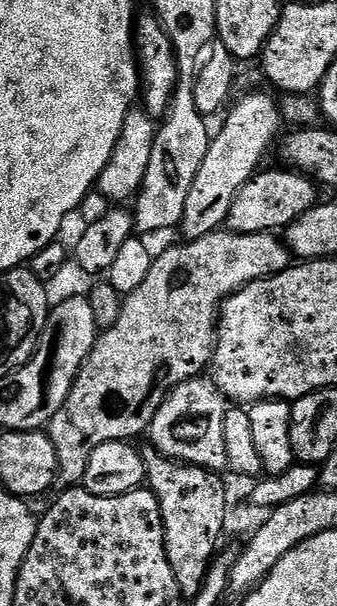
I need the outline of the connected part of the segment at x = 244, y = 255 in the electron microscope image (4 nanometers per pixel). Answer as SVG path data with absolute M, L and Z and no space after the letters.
M220 229L200 239L180 242L180 247L171 247L168 251L161 252L160 255L158 252L152 258L151 268L149 269L149 274L145 276L145 281L141 281L141 285L137 289L133 289L131 295L124 298L121 317L117 317L117 325L113 325L113 329L102 332L98 339L95 340L92 351L89 353L87 360L81 365L80 371L73 381L72 388L69 389L65 405L61 405L61 409L57 409L57 413L51 418L51 422L45 428L47 435L53 441L53 449L57 453L57 465L59 466L58 482L60 484L64 483L62 485L64 488L71 489L76 485L82 484L85 477L85 465L89 465L89 457L93 457L93 449L101 449L101 445L106 443L135 441L138 435L146 436L150 432L151 422L157 413L157 409L161 409L161 405L167 400L167 392L171 391L178 383L200 378L210 368L211 357L215 353L215 329L223 300L230 297L233 293L237 293L246 283L252 283L258 279L267 279L270 275L277 275L287 267L292 266L293 256L291 252L287 250L280 240L278 243L275 238L276 236L271 233L242 235L239 232Z

